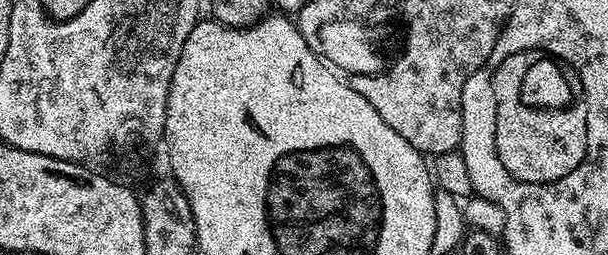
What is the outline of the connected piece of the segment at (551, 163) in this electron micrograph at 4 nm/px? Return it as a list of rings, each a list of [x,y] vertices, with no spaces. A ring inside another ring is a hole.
[[[544,51],[512,53],[512,57],[497,63],[492,74],[496,93],[496,149],[504,169],[517,173],[520,181],[555,183],[560,177],[568,177],[584,161],[586,143],[592,137],[592,116],[586,109],[586,94],[578,74]],[[549,87],[554,87],[554,104],[546,107],[542,98]]]

